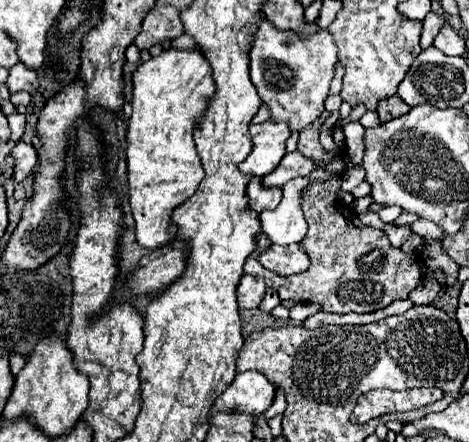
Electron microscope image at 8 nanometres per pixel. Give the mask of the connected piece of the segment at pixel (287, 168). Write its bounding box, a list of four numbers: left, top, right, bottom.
[262,151,314,187]

